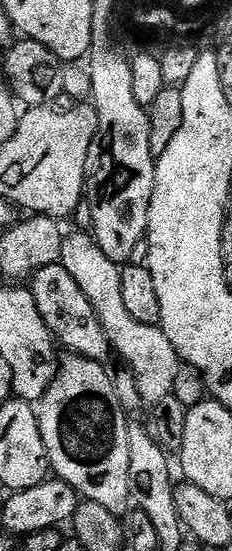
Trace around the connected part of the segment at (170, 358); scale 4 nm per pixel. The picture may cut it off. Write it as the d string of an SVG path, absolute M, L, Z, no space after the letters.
M72 231L64 235L59 263L69 270L73 282L89 298L101 326L105 330L108 340L111 342L114 355L123 359L122 363L130 368L133 378L136 379L137 390L144 405L150 406L161 402L161 398L172 396L173 381L177 379L177 370L181 367L181 361L177 350L173 350L173 342L165 338L163 329L153 325L142 325L131 318L125 310L123 298L121 298L121 268L113 263L99 248L94 235L86 231Z

